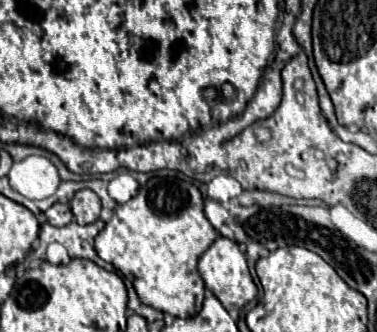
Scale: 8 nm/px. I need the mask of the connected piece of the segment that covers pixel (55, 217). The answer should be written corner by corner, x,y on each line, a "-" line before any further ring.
54,204
46,210
46,218
52,226
66,226
68,222
72,222
72,210
68,204

